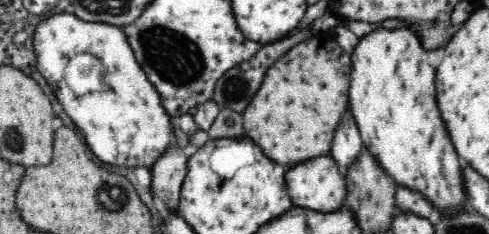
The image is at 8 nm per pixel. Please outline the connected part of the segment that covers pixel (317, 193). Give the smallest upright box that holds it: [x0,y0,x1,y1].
[286,157,347,213]

